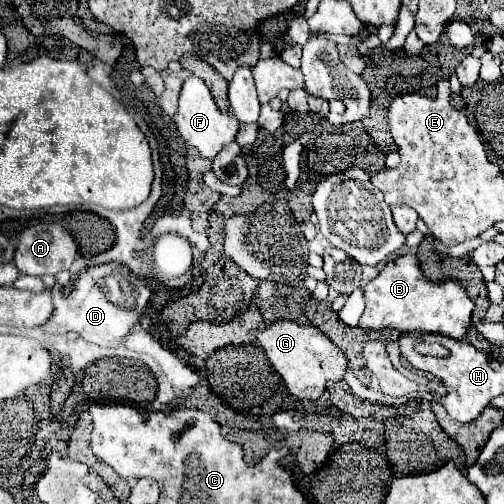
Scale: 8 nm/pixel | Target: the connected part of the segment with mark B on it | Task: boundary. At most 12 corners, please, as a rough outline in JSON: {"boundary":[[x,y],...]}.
{"boundary":[[413,253],[365,285],[361,329],[463,339],[473,301]]}

